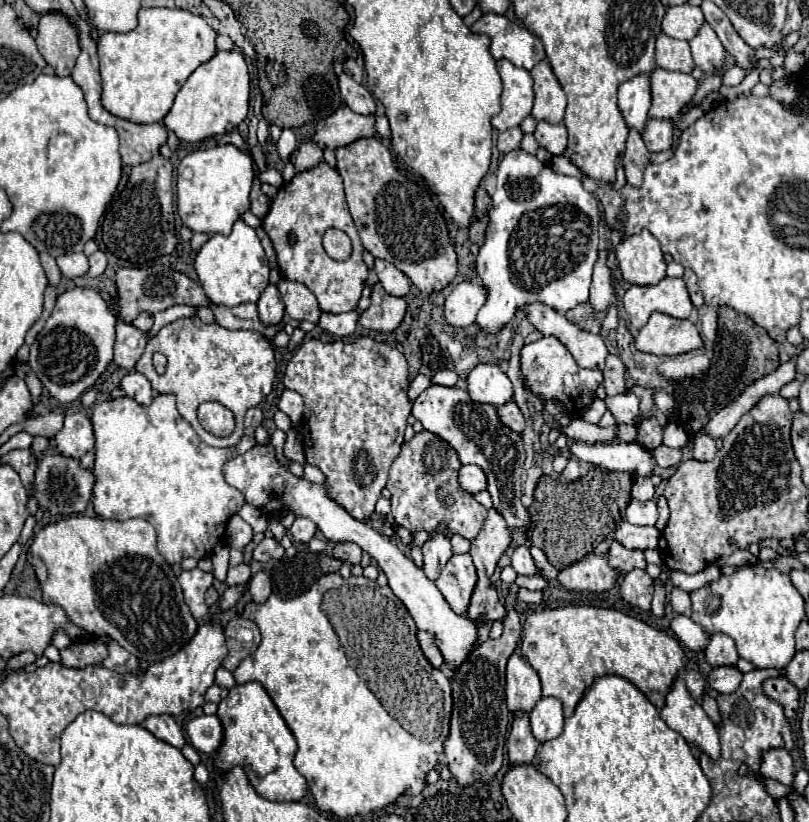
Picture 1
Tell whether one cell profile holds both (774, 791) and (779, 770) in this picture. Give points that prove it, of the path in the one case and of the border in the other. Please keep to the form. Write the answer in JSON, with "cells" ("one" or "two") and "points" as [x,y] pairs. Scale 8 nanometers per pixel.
{"cells":"two","points":[[765,778],[779,781],[779,783],[787,785],[787,787],[793,786]]}

